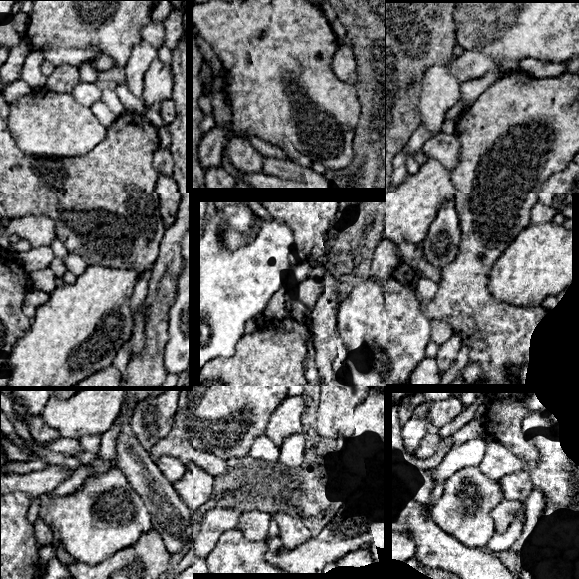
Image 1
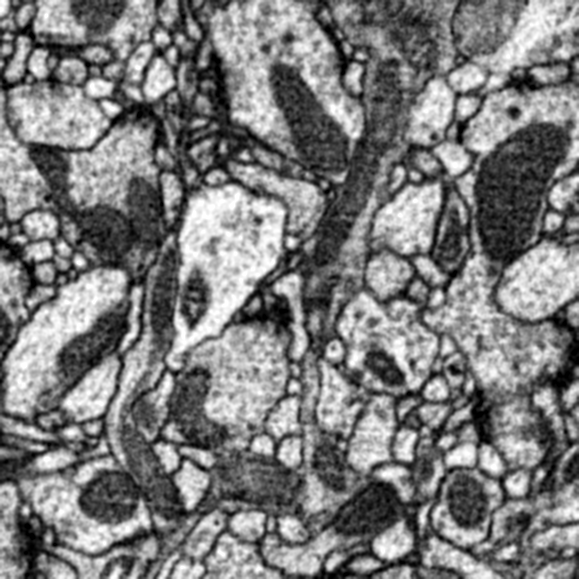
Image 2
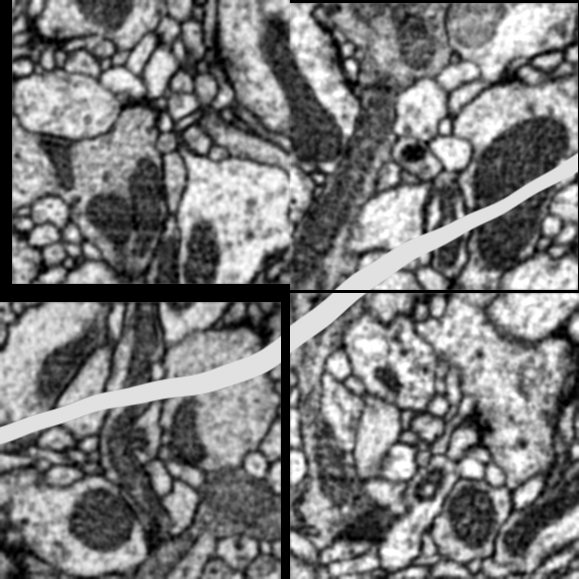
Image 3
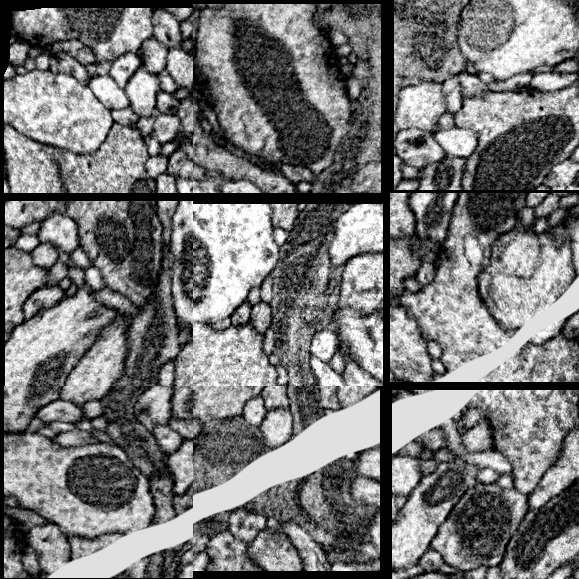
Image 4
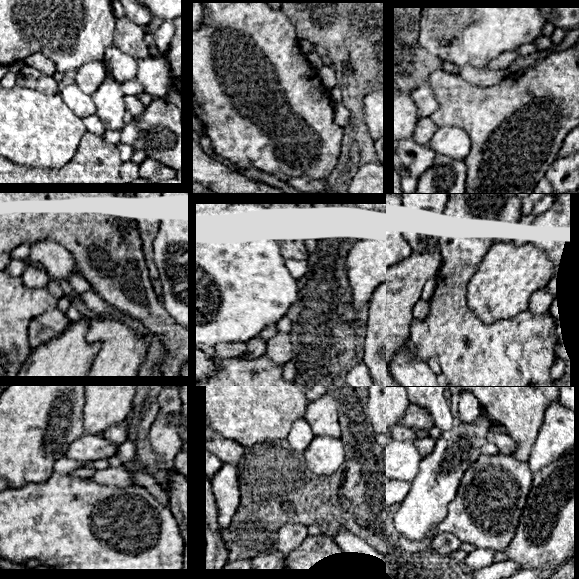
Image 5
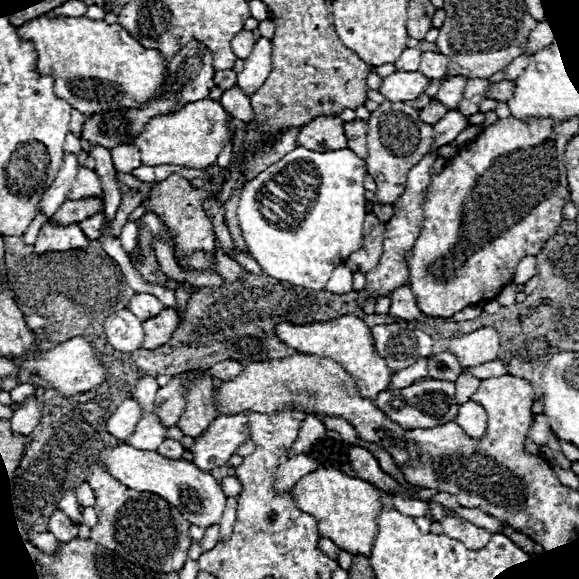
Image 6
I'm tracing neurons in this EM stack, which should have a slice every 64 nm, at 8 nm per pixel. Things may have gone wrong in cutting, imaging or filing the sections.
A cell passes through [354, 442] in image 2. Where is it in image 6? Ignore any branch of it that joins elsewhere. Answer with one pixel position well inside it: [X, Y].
[314, 385]

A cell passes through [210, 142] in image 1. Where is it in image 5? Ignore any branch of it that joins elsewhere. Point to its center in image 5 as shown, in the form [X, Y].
[150, 169]

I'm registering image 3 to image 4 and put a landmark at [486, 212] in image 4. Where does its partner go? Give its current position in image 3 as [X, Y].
[498, 244]

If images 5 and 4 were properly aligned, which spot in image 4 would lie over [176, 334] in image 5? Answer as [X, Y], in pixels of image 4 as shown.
[179, 326]

